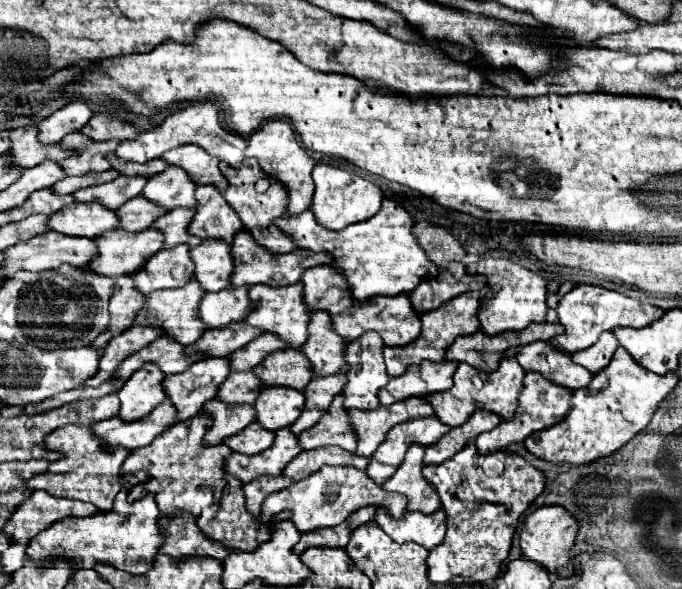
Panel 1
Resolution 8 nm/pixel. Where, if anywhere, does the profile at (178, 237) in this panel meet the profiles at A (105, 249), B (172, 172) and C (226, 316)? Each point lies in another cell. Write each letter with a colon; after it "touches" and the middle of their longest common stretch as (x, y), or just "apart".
A: touches (161, 232)
B: touches (181, 206)
C: apart

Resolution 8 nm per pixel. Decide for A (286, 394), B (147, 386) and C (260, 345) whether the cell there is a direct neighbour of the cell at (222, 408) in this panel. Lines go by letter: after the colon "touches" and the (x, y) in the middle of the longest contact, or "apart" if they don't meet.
A: touches (256, 411)
B: apart
C: apart

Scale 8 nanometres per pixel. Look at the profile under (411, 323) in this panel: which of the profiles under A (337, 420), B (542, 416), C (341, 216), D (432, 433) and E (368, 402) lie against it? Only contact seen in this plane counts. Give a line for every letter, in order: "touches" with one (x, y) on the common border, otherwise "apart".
A: apart
B: apart
C: apart
D: apart
E: touches (371, 330)

